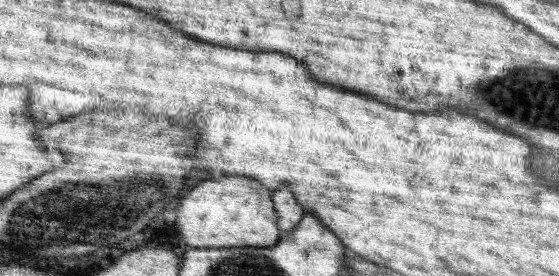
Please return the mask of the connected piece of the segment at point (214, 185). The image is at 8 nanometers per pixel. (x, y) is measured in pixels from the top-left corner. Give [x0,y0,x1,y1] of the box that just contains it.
[176,178,281,248]

